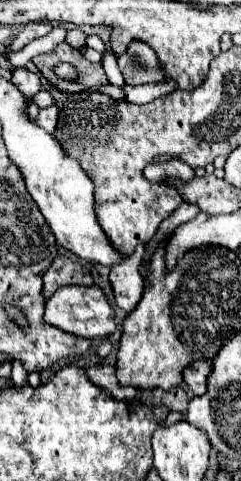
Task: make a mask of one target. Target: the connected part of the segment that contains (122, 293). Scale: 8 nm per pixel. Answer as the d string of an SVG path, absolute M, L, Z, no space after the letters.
M138 246L134 254L126 258L126 262L118 262L118 266L110 270L110 284L114 288L114 298L124 312L132 312L142 298L144 280L138 270L142 258L144 258L144 246Z

